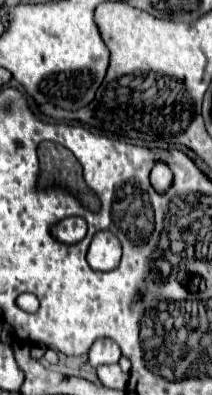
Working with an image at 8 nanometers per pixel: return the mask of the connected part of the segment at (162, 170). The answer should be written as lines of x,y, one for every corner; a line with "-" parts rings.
158,162
158,164
152,168
150,182
152,182
152,186
154,186
158,192
168,190
168,188
170,188
170,184
172,184
172,172
170,172
170,168
168,168
166,164

